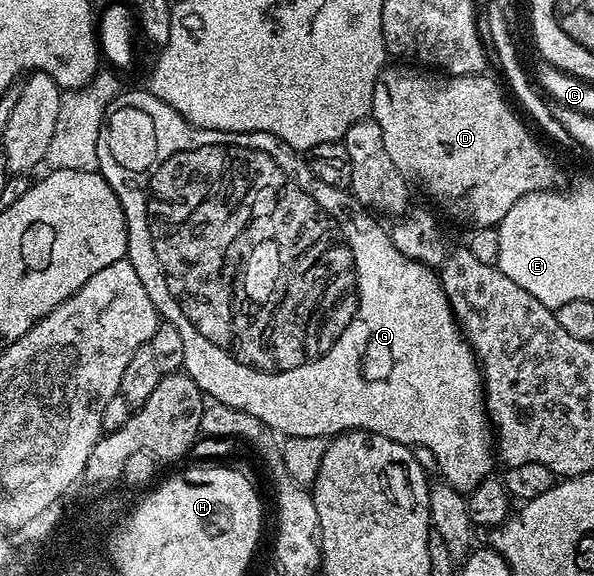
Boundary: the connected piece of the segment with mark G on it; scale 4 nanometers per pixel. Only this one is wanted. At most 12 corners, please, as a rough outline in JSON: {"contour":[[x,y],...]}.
{"contour":[[118,94],[97,171],[184,374],[494,474],[440,274],[271,133]]}

